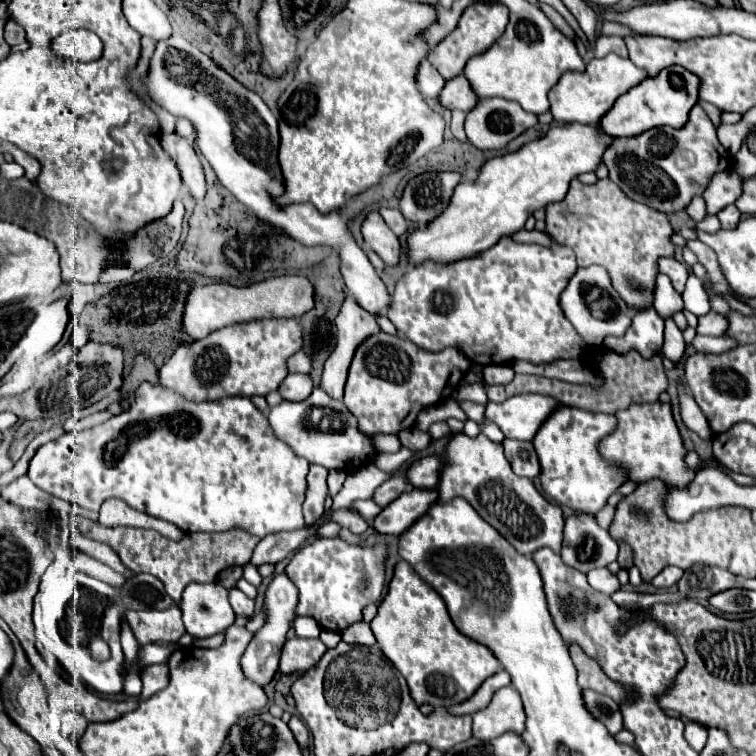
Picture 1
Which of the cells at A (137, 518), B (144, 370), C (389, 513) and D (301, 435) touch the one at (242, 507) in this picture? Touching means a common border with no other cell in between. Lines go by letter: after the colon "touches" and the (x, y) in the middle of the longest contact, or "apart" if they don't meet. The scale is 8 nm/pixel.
A: touches (143, 512)
B: touches (135, 391)
C: apart
D: touches (285, 441)

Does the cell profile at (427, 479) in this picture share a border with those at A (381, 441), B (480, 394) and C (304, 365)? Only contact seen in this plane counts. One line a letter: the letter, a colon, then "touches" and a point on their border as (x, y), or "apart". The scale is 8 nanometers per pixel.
A: apart
B: apart
C: apart

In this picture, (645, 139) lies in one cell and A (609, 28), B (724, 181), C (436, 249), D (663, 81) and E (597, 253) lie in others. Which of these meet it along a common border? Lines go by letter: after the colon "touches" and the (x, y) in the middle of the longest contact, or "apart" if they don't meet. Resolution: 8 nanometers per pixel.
A: apart
B: touches (711, 179)
C: touches (606, 148)
D: touches (658, 125)
E: touches (635, 199)

